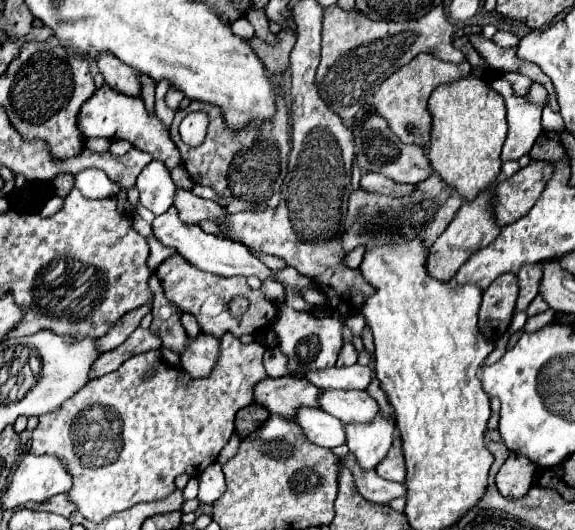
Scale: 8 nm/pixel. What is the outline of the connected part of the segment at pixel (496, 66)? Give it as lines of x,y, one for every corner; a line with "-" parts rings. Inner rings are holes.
473,34
473,36
471,36
471,42
473,42
475,50
485,58
487,66
491,66
493,70
499,70
499,72
519,72
519,74
523,74
523,76
529,76
533,82
543,84
545,90
547,90
547,94
549,94
551,110
553,110
553,112
559,110
553,84
551,84
549,76
545,76
545,74
541,72
539,66
535,66
535,64
531,64
531,62
525,62
525,60
519,60
519,58
515,56
515,48
499,48
493,40
483,38
481,34

